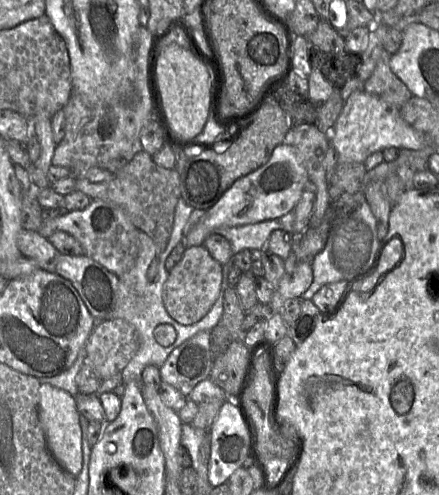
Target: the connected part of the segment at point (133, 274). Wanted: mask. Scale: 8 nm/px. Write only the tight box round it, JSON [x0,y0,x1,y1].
[92,198,232,396]

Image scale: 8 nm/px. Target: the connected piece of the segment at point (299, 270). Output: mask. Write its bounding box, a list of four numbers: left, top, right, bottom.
[270,253,313,314]

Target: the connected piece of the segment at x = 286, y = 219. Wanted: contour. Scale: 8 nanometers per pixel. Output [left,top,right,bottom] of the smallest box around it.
[214,210,295,254]

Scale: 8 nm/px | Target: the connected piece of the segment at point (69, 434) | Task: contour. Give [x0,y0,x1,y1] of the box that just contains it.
[38,384,82,478]

